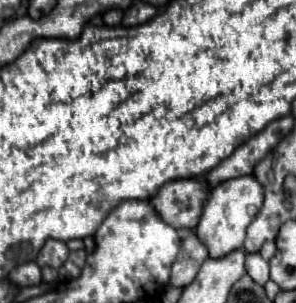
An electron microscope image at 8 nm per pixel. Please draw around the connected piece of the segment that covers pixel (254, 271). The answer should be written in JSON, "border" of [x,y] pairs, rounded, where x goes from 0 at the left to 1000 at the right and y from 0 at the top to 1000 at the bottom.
{"border":[[[834,838],[828,884],[834,884],[834,904],[841,904],[875,944],[895,944],[895,931],[909,924],[909,865],[895,865],[875,838]]]}

